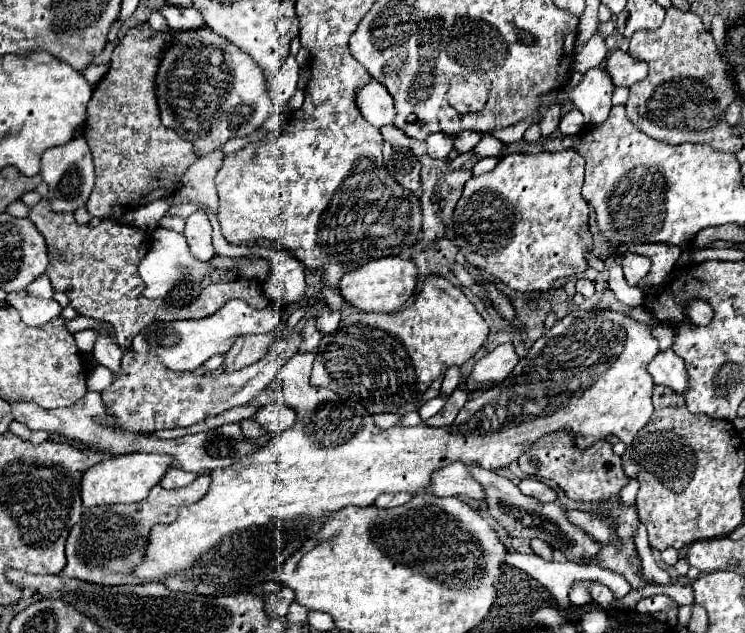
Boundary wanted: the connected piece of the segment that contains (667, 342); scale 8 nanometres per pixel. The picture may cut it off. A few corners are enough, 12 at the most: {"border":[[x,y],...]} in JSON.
{"border":[[655,326],[653,336],[661,350],[671,348],[673,328]]}

